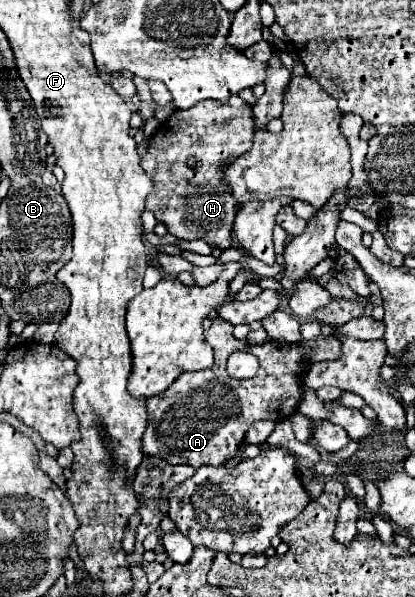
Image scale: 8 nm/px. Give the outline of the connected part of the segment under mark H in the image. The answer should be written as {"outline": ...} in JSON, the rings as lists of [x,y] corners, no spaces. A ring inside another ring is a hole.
{"outline":[[[231,97],[227,103],[219,103],[213,99],[199,101],[189,109],[175,109],[153,133],[149,139],[149,151],[141,159],[141,167],[145,173],[153,179],[153,193],[147,195],[147,209],[155,213],[157,221],[161,221],[171,235],[177,239],[203,239],[213,249],[229,249],[233,235],[231,227],[239,209],[239,203],[235,203],[235,197],[231,195],[231,187],[223,183],[223,167],[227,163],[235,161],[239,155],[247,153],[253,145],[253,115],[251,107],[241,97]],[[189,161],[195,161],[191,167]]]}

